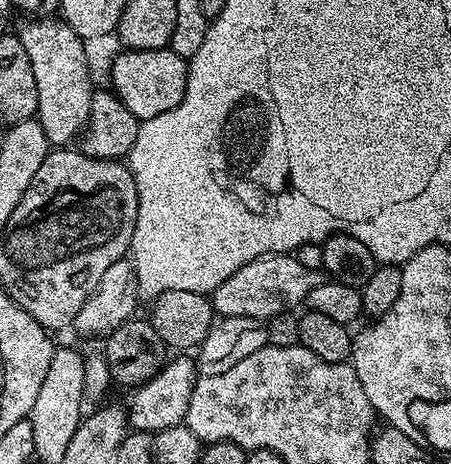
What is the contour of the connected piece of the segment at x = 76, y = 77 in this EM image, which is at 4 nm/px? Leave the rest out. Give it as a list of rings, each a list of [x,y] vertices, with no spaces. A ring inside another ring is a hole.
[[[55,16],[32,17],[23,27],[18,27],[17,33],[37,80],[37,124],[52,147],[66,147],[82,135],[89,120],[93,85],[84,39],[79,38],[67,22]]]

